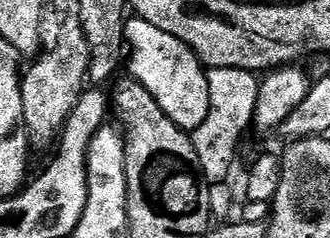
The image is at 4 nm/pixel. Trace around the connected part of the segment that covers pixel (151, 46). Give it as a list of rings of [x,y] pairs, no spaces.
[[[137,16],[125,20],[125,49],[130,49],[129,77],[155,97],[160,108],[185,132],[200,129],[209,112],[207,67],[188,44],[168,36],[168,32]]]

